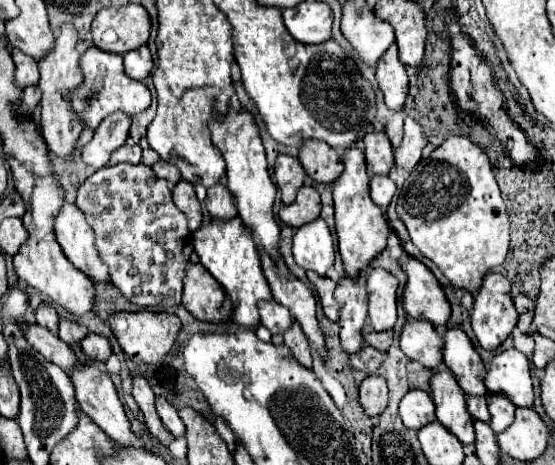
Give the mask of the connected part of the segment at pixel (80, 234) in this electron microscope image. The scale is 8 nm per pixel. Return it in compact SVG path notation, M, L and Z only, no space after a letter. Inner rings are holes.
M63 201L55 217L55 237L65 257L93 281L109 281L107 267L99 261L93 229L75 203Z

